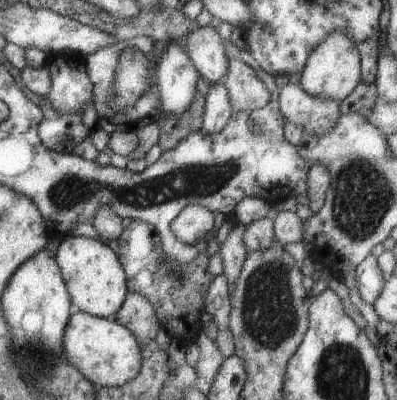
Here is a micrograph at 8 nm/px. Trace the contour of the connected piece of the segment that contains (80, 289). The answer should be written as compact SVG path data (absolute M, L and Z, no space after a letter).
M69 235L58 244L54 257L66 284L72 309L99 318L113 318L127 291L122 264L113 250L98 239Z

